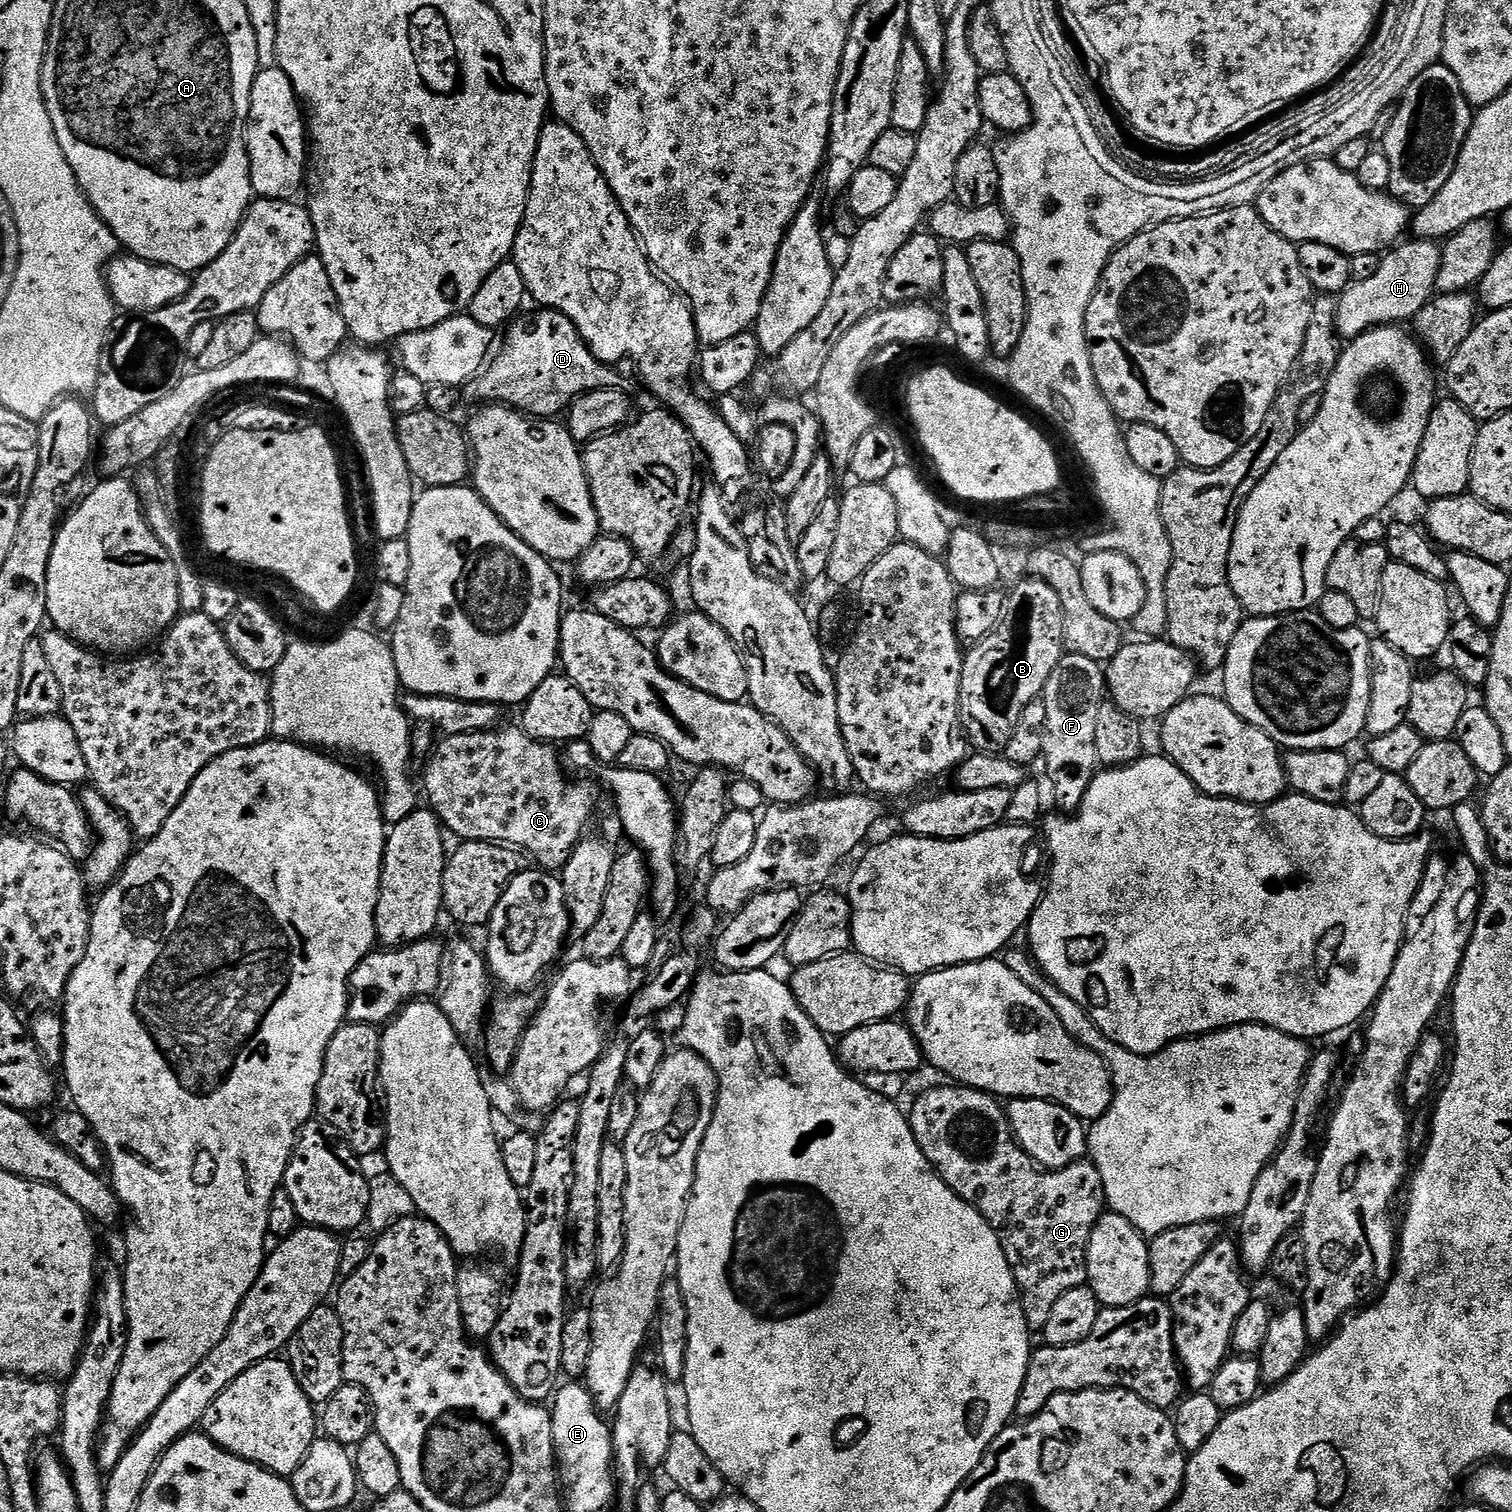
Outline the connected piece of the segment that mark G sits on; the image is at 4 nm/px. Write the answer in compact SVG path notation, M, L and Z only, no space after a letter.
M948 1082L945 1088L926 1089L913 1102L912 1112L909 1111L907 1117L922 1154L926 1154L937 1174L948 1183L950 1190L978 1209L998 1234L1006 1262L1010 1262L1010 1270L1016 1279L1028 1327L1033 1333L1043 1333L1054 1310L1054 1302L1058 1302L1066 1290L1085 1287L1090 1234L1106 1211L1102 1174L1098 1174L1096 1165L1088 1158L1065 1168L1049 1170L1040 1167L1016 1143L1005 1105L991 1092Z

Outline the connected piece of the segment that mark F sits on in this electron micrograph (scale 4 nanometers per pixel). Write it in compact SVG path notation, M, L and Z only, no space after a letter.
M1068 652L1054 666L1050 682L1042 693L1046 706L1044 727L1044 755L1042 765L1048 771L1052 783L1050 796L1056 799L1061 813L1071 814L1080 807L1090 782L1094 782L1098 761L1094 750L1094 733L1098 723L1098 710L1106 702L1106 672L1094 658L1082 658L1082 654Z

